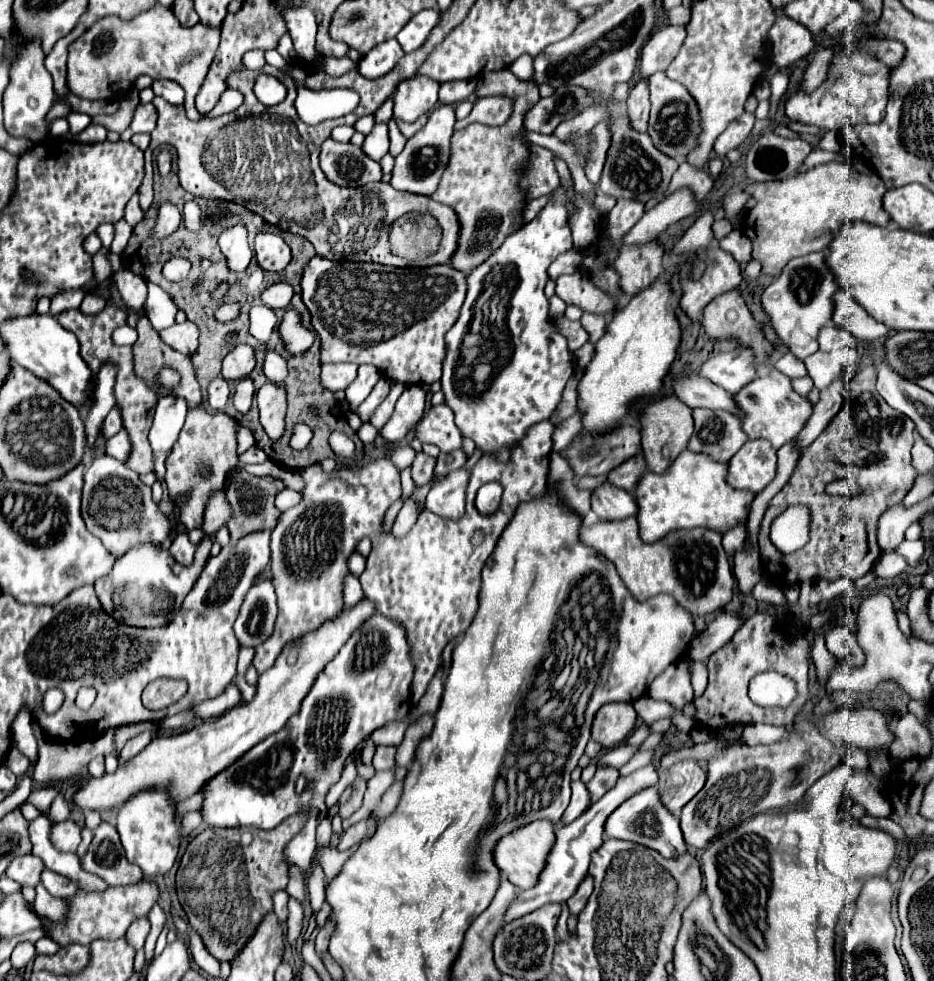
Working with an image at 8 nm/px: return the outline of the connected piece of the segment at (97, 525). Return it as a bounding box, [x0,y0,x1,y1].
[81,455,173,557]

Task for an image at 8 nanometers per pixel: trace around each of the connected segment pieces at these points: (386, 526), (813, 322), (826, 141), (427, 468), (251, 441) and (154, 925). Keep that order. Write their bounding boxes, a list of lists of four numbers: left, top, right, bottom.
[[383,499,405,532],[761,253,835,359],[817,131,841,151],[411,451,437,487],[237,425,255,453],[145,905,167,963]]

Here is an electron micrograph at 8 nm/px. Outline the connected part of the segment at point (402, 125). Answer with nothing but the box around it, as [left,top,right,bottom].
[395,115,427,137]

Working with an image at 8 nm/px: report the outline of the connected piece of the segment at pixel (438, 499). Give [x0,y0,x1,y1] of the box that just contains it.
[427,467,469,519]

